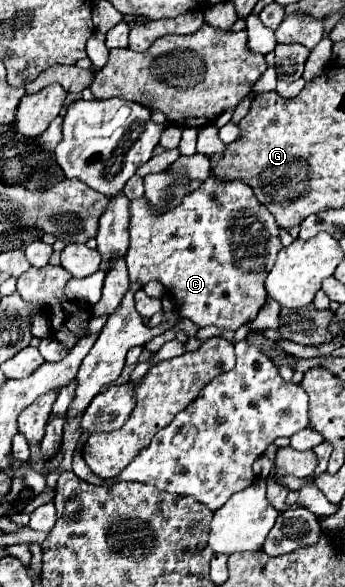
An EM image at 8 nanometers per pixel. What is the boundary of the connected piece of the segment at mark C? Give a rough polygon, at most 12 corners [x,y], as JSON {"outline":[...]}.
{"outline":[[248,184],[130,202],[130,282],[198,328],[266,304],[282,250]]}

